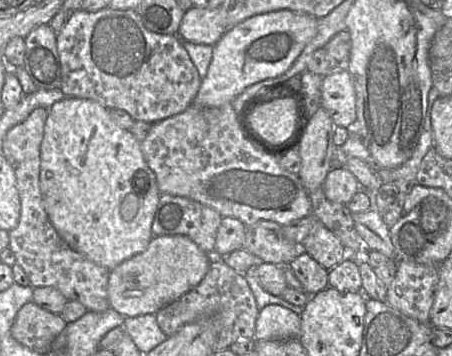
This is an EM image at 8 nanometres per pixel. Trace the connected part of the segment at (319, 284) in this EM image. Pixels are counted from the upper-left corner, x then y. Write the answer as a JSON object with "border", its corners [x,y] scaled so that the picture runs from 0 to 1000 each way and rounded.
{"border":[[[670,705],[639,739],[639,750],[668,798],[670,817],[684,831],[697,829],[728,803],[728,758]]]}

